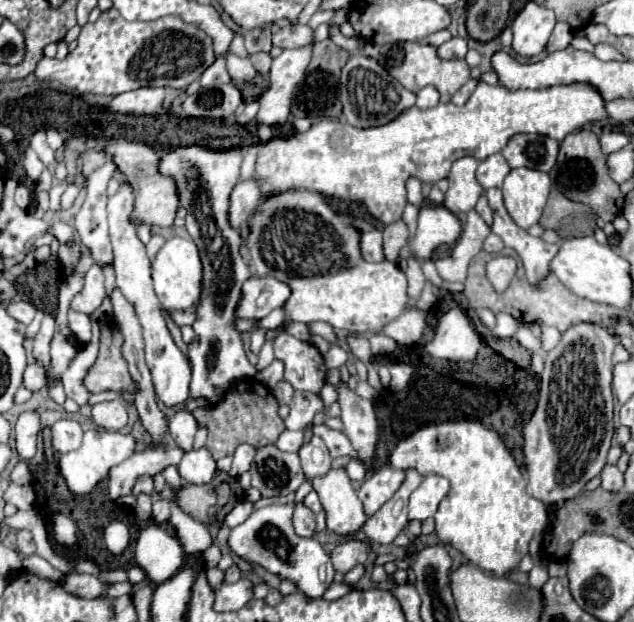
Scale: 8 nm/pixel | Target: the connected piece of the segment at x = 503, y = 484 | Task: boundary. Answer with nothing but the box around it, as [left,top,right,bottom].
[390,419,548,575]

